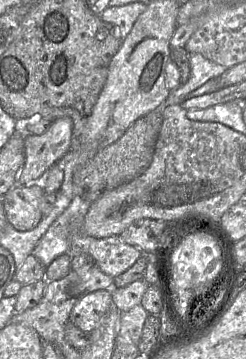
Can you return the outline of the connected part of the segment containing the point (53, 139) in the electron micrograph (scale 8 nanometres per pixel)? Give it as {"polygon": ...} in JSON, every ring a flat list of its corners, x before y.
{"polygon":[[61,117,41,135,25,134,25,162,16,185,42,182,48,170,72,149,73,121]]}

